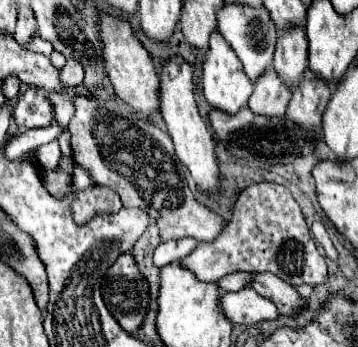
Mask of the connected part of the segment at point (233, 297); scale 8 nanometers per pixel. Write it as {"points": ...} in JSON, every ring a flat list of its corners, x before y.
{"points":[[242,288,238,292,226,292,220,296,220,310,228,322,234,324,256,324,262,320,278,318,278,310,274,302,260,296,252,288]]}

